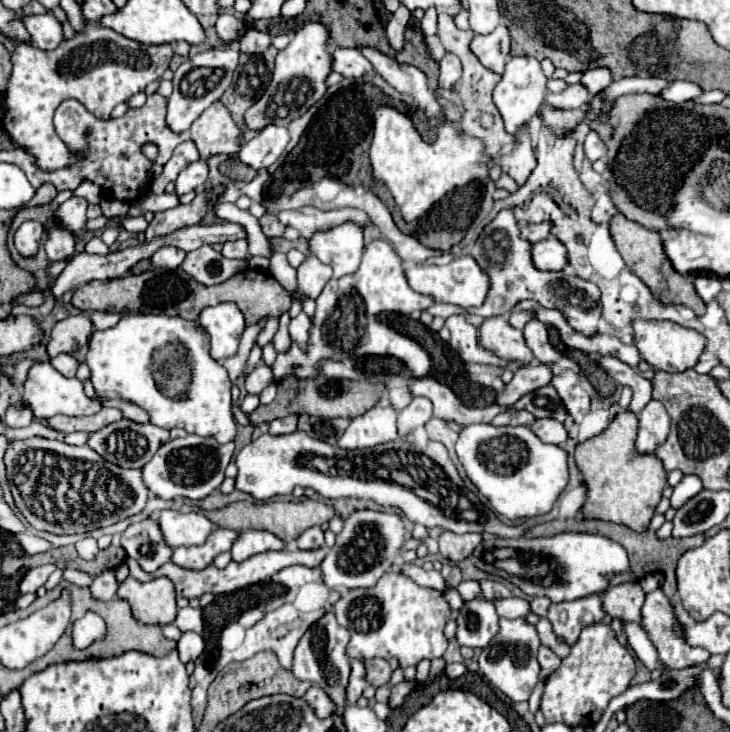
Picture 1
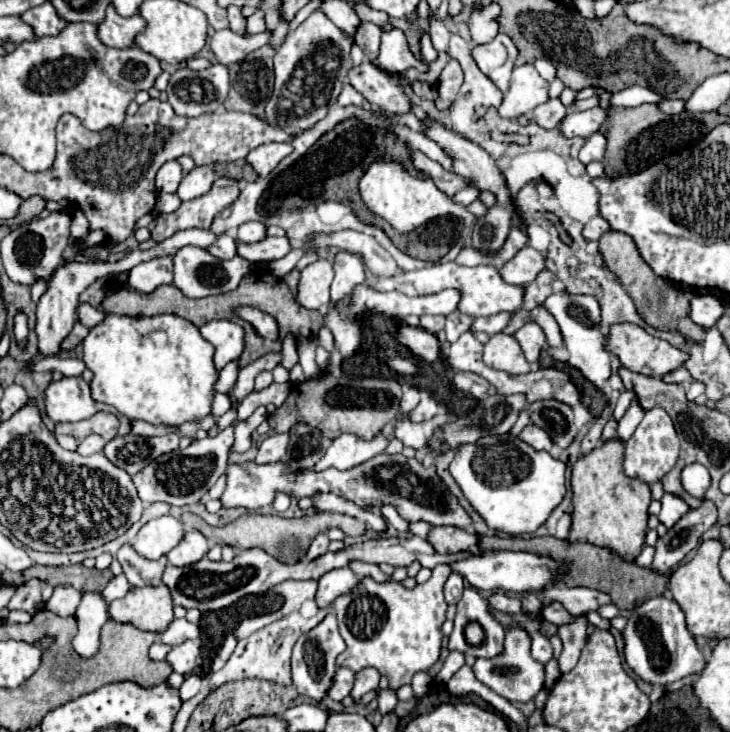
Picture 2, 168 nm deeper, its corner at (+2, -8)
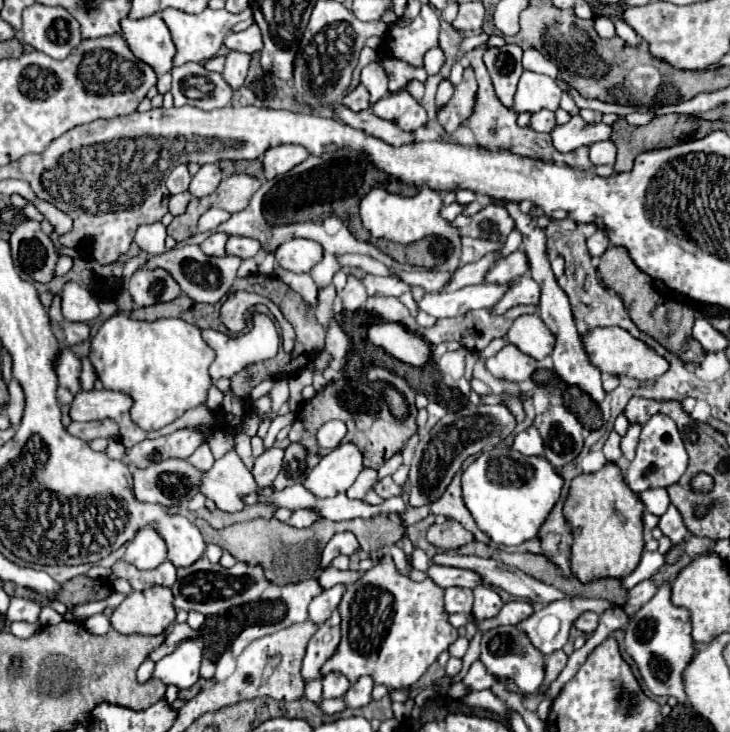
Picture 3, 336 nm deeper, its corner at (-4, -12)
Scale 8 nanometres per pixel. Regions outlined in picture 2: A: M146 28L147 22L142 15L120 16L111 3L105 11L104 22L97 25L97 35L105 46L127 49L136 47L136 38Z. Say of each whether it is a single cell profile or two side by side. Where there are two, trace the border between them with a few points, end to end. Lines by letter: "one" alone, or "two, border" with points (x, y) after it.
A: one

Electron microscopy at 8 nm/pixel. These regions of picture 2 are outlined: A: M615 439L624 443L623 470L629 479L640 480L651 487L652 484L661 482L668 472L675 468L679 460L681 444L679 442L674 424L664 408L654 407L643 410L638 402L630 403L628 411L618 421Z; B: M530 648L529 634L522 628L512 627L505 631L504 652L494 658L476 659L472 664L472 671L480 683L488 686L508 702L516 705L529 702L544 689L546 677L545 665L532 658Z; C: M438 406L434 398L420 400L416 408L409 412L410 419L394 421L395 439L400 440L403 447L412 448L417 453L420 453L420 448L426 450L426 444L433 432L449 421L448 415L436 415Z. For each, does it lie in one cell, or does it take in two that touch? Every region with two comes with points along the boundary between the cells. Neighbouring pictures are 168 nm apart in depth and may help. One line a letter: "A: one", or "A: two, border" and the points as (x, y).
A: two, border (645, 411), (636, 427), (625, 443)
B: one
C: two, border (436, 416), (419, 422), (409, 420)

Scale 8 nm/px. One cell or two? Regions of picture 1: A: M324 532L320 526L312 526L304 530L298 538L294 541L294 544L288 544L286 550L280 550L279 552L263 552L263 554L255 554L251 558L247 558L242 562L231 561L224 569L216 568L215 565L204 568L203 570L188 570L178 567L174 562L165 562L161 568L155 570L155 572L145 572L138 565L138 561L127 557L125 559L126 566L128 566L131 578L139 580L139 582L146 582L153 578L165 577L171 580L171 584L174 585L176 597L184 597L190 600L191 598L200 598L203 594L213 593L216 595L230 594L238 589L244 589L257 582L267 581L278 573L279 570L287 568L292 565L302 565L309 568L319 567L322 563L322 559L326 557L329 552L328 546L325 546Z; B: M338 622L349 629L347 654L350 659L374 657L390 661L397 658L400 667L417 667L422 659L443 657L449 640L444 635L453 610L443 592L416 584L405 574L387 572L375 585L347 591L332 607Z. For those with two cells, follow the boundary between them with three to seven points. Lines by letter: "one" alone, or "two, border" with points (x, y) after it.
A: two, border (294, 545), (305, 550), (323, 546)
B: one

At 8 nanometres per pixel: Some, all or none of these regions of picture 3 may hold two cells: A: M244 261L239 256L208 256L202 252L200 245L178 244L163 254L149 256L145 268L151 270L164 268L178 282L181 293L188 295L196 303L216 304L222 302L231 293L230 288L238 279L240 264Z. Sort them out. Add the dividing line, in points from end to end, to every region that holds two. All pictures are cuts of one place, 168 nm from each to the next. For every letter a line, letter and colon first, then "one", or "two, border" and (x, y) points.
A: one

